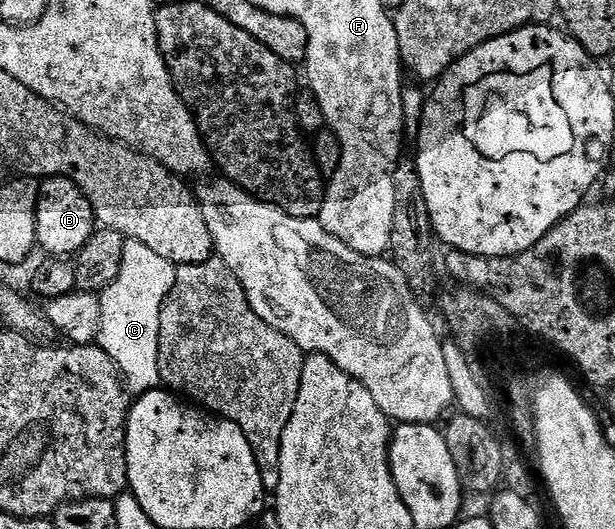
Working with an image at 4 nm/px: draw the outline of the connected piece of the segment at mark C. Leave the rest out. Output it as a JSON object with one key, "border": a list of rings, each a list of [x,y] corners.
{"border":[[[125,239],[122,263],[116,274],[118,278],[110,288],[113,304],[112,307],[107,307],[106,315],[102,317],[101,333],[95,337],[94,342],[102,351],[106,351],[112,356],[119,371],[125,376],[127,385],[135,391],[138,389],[138,392],[157,389],[160,384],[158,380],[160,378],[160,342],[164,324],[163,310],[170,294],[172,293],[172,298],[178,286],[175,279],[177,276],[179,278],[180,274],[179,271],[177,274],[175,270],[178,270],[175,263],[150,246],[144,245],[141,239]]]}

